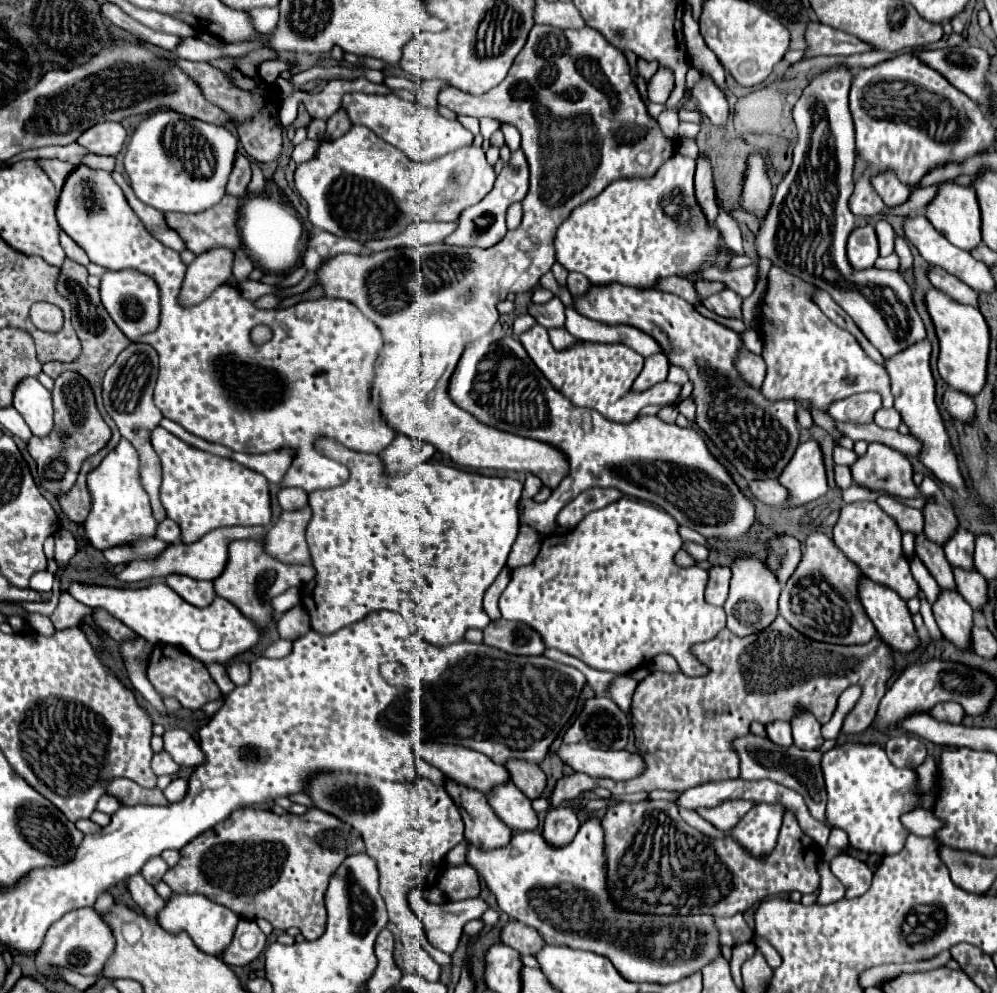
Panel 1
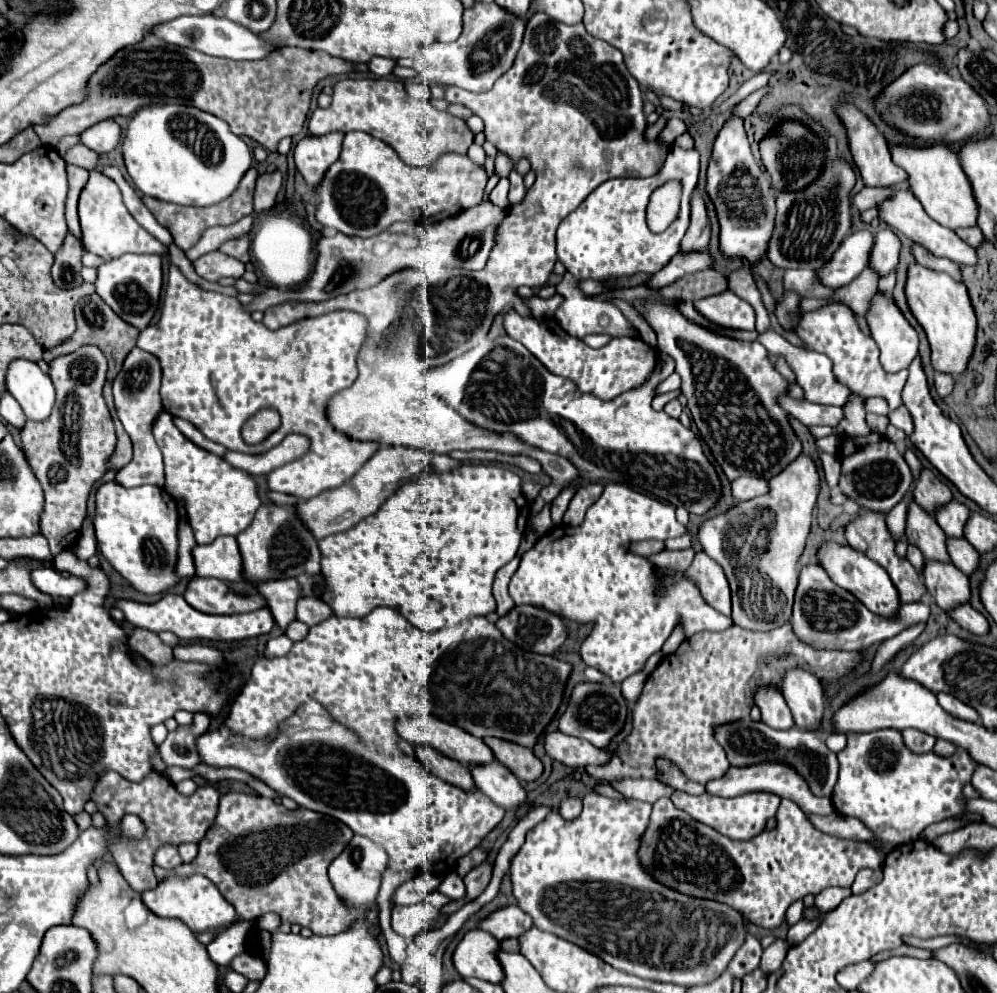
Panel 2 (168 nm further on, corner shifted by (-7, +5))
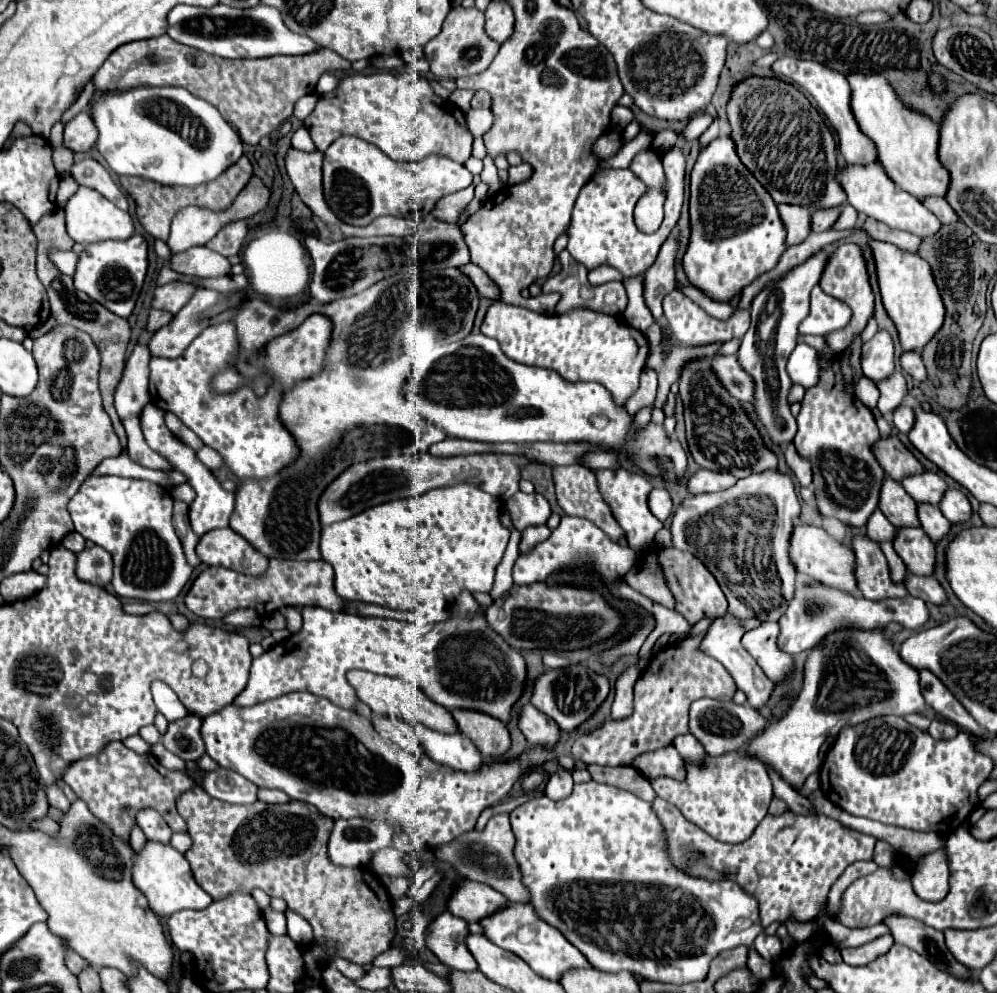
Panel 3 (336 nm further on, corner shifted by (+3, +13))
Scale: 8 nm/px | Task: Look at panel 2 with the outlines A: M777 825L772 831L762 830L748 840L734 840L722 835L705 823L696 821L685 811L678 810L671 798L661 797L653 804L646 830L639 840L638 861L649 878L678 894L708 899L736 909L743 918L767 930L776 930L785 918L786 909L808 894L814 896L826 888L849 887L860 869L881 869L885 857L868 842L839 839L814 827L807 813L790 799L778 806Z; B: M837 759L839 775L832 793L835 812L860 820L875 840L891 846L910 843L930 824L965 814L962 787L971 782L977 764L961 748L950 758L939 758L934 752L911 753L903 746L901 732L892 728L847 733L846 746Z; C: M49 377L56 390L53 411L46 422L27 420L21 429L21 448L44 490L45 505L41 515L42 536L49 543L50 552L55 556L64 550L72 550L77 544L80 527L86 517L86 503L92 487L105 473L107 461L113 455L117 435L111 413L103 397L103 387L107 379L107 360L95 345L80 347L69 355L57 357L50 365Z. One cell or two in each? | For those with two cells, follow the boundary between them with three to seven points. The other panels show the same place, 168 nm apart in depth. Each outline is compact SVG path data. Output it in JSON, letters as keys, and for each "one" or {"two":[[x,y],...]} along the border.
{"A":"one","B":"one","C":"one"}

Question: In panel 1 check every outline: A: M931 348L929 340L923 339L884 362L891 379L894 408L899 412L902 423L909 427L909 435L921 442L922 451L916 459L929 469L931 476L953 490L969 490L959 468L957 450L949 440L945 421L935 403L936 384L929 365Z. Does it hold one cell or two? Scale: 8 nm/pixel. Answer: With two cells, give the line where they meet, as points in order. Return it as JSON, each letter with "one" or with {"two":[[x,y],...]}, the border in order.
{"A":"one"}

